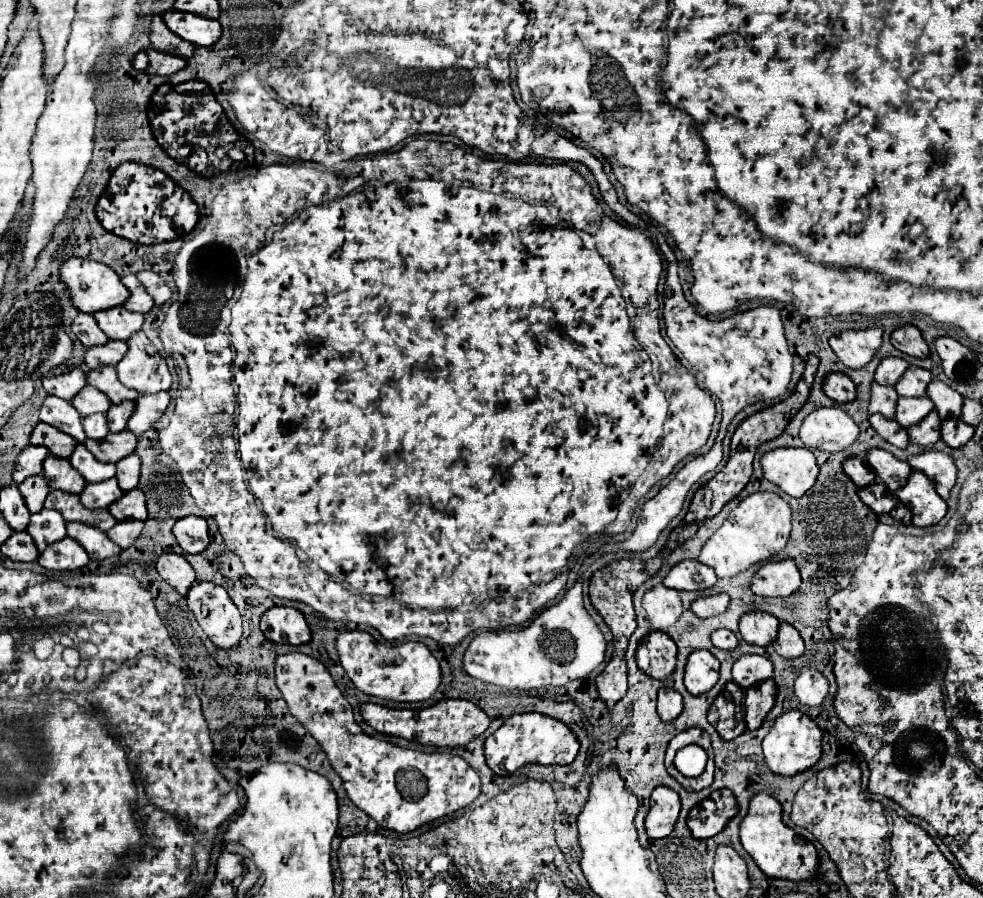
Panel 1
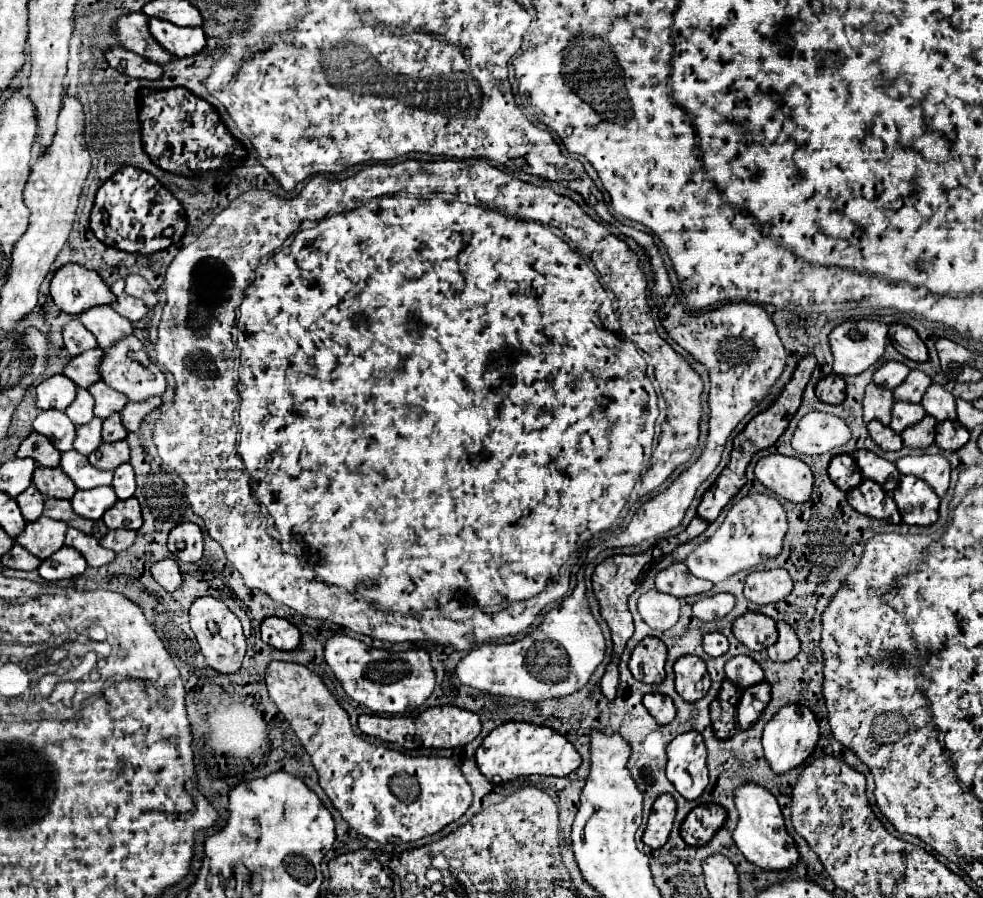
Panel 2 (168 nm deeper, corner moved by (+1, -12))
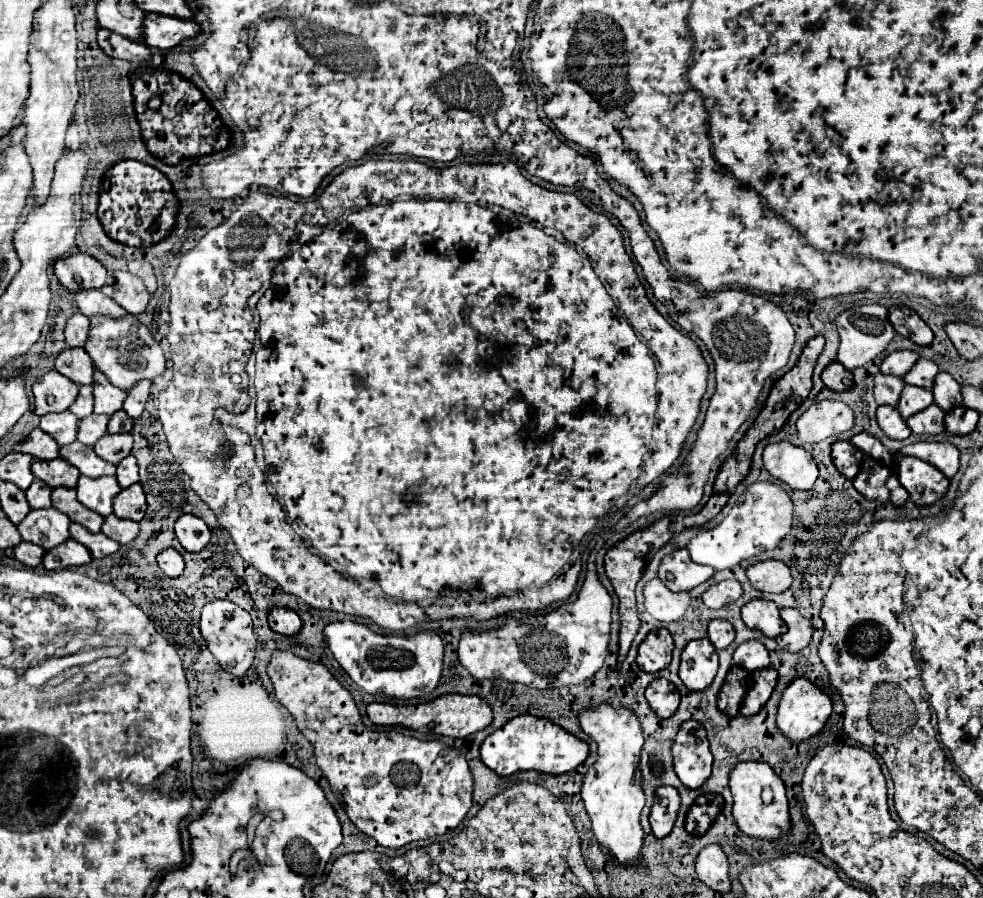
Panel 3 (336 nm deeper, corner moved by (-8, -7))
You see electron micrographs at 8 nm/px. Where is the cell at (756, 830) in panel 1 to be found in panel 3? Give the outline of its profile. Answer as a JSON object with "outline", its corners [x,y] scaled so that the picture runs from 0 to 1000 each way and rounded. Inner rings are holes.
{"outline":[[[771,847],[749,850],[743,859],[743,881],[747,888],[745,908],[751,923],[769,934],[791,934],[804,925],[802,890],[798,885],[796,867],[785,859],[783,852]]]}

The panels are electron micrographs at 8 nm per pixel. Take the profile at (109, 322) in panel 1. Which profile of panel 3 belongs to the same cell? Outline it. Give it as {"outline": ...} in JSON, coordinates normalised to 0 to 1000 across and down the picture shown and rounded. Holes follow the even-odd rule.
{"outline":[[[102,322],[96,324],[79,324],[75,326],[79,344],[83,351],[110,351],[110,353],[126,353],[126,344],[114,333],[110,333]]]}

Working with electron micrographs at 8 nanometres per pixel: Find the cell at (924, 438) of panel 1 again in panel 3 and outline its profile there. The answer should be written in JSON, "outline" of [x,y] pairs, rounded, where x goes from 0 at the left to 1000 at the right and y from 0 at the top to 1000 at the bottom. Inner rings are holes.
{"outline":[[[948,449],[938,460],[928,462],[922,471],[928,478],[928,482],[932,482],[932,484],[936,484],[936,482],[954,484],[954,482],[960,480],[960,462],[962,460],[952,449]]]}

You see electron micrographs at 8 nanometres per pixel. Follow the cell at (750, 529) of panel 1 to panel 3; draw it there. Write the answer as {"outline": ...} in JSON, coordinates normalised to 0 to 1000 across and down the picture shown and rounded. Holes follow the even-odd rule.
{"outline":[[[771,536],[761,545],[757,545],[757,549],[751,553],[751,558],[747,560],[747,565],[743,567],[743,571],[737,576],[734,582],[730,582],[724,589],[708,594],[698,611],[702,614],[702,620],[710,629],[722,629],[728,636],[734,636],[779,611],[787,611],[804,594],[804,587],[806,587],[806,558],[802,549],[787,538]]]}

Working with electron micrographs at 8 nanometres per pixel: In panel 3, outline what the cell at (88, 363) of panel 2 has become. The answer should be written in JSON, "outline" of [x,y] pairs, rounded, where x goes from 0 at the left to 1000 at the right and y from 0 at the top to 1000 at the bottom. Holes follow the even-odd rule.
{"outline":[[[67,386],[59,393],[55,411],[77,429],[94,429],[96,406],[83,386]]]}

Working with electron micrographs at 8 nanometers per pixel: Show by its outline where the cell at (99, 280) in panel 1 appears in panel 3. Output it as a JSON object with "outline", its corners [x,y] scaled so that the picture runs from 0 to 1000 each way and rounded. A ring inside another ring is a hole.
{"outline":[[[77,282],[69,288],[59,288],[55,293],[55,304],[69,324],[102,322],[116,315],[114,306],[108,304],[106,295],[98,293],[98,288],[85,282]]]}

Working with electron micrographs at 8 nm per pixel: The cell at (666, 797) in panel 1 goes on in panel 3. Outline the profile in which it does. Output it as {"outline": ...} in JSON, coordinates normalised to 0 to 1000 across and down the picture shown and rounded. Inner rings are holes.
{"outline":[[[671,874],[665,881],[665,885],[667,885],[667,890],[665,890],[665,896],[661,903],[661,919],[663,919],[665,932],[673,934],[686,921],[688,905],[692,899],[692,888],[686,876],[678,876],[678,874]]]}

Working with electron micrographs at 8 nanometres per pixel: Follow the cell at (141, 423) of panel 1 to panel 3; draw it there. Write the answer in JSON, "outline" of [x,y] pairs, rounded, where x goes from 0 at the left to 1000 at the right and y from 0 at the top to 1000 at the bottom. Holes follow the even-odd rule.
{"outline":[[[144,422],[142,427],[138,427],[138,431],[134,431],[134,435],[130,435],[130,442],[128,442],[124,455],[126,455],[134,467],[138,467],[138,464],[146,458],[146,451],[149,451],[149,447],[151,447],[151,442],[153,442],[153,429],[155,429],[155,424]]]}

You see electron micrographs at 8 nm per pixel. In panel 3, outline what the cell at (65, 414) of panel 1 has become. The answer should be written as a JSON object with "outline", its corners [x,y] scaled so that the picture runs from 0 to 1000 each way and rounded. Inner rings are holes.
{"outline":[[[49,460],[41,467],[41,478],[49,484],[53,484],[53,489],[57,489],[59,496],[69,496],[73,491],[77,491],[77,482],[79,482],[79,467],[71,460]]]}

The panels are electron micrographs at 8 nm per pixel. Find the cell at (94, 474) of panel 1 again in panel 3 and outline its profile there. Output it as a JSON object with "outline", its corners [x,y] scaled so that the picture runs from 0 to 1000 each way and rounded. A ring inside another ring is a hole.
{"outline":[[[75,491],[71,496],[61,498],[61,509],[79,520],[79,524],[87,531],[104,531],[104,529],[118,529],[118,518],[102,511],[92,496]]]}

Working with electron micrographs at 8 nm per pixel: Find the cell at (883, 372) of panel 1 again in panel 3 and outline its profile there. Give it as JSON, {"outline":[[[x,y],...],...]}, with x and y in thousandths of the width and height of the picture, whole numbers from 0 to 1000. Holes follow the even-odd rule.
{"outline":[[[909,391],[897,402],[895,413],[899,418],[916,418],[918,420],[928,411],[928,406],[934,402],[934,398],[936,395],[932,395],[930,391]]]}

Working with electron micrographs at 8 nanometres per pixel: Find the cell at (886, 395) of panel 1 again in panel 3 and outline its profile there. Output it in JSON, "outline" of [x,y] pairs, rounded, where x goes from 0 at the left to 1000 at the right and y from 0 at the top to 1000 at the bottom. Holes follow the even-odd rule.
{"outline":[[[891,415],[891,429],[889,429],[889,442],[893,451],[914,451],[916,438],[920,433],[920,422],[918,420],[905,420],[899,415]]]}

